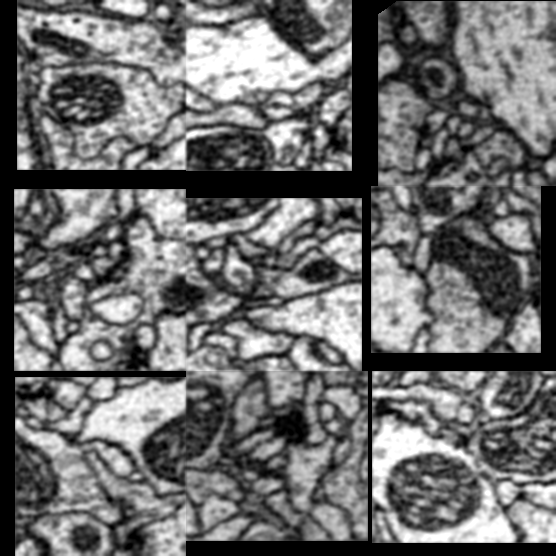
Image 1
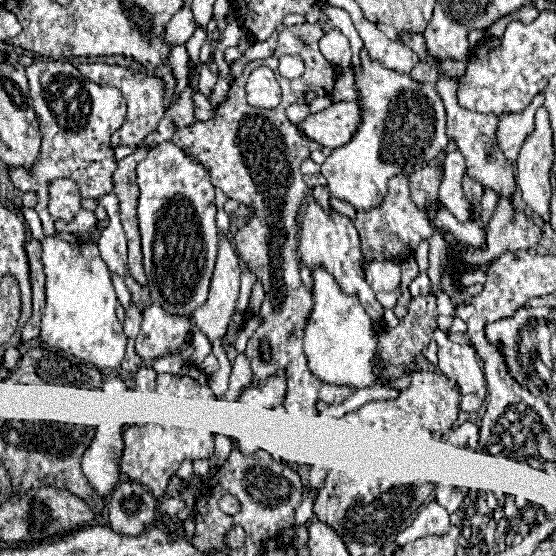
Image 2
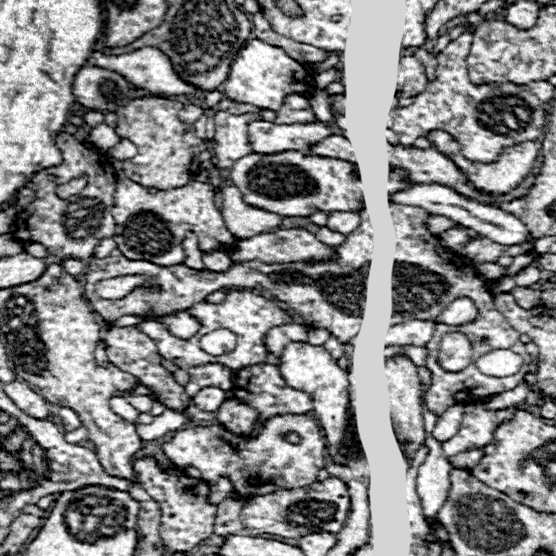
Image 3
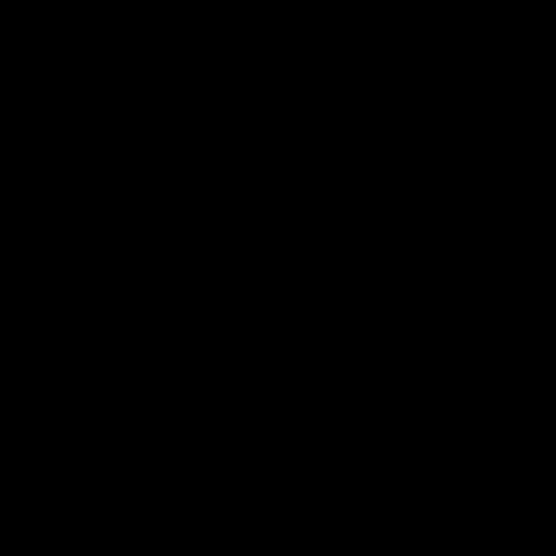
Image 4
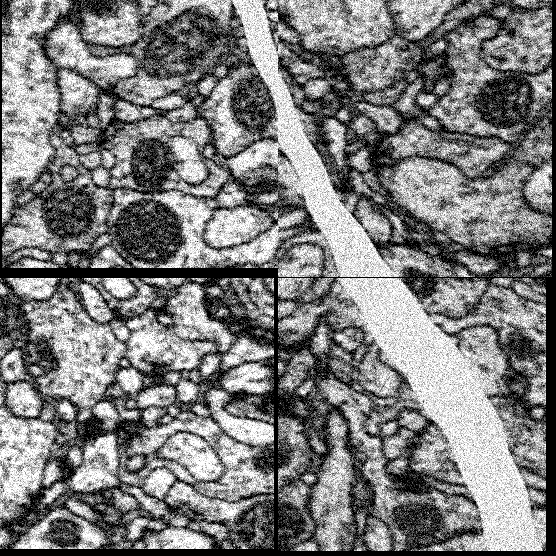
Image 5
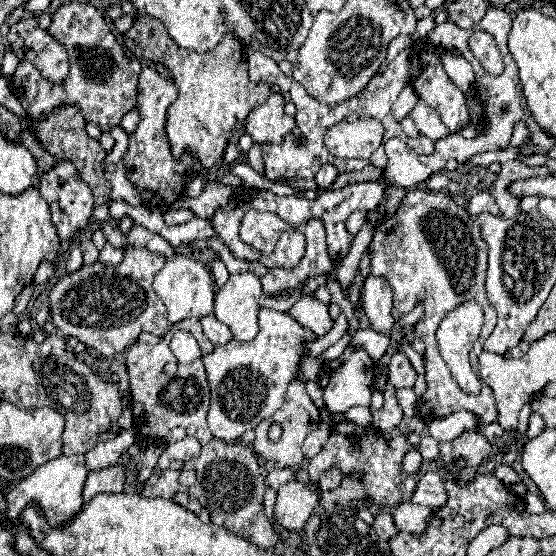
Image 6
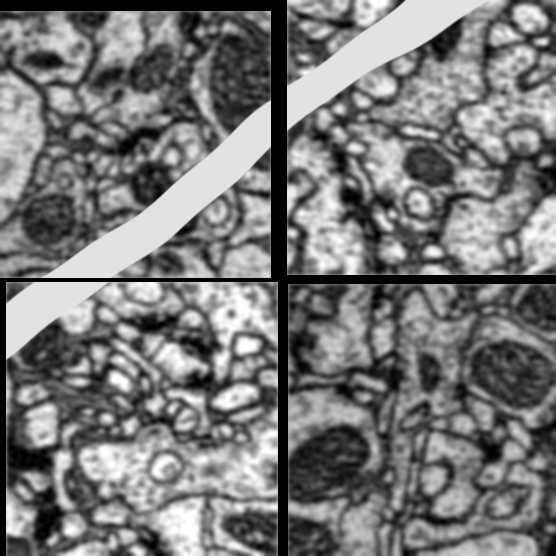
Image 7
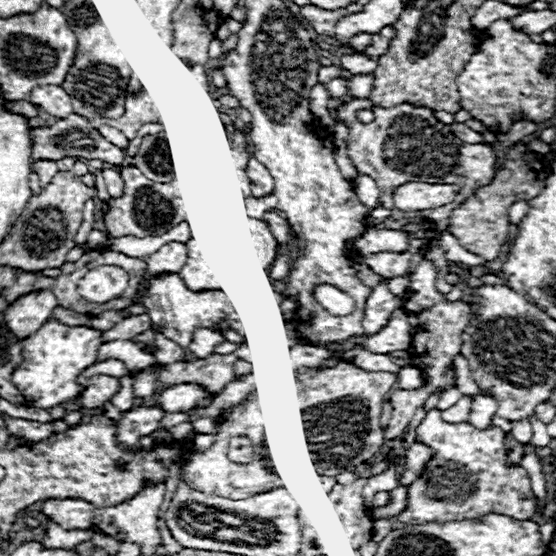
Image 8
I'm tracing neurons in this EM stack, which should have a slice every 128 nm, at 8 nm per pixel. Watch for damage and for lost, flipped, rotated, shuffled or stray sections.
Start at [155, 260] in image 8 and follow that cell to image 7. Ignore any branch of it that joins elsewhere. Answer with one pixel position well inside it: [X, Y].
[216, 251]

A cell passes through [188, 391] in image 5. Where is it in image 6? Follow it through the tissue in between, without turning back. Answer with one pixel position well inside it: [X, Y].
[376, 343]

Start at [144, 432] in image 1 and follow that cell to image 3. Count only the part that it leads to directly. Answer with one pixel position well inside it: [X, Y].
[312, 369]

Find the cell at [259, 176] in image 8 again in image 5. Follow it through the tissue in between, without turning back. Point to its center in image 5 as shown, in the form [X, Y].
[270, 158]

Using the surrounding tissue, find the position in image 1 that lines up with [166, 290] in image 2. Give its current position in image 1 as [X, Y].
[256, 145]

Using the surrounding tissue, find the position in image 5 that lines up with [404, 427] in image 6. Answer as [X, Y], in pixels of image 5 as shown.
[101, 398]

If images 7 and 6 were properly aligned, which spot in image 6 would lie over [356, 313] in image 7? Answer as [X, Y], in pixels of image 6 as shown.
[294, 216]

